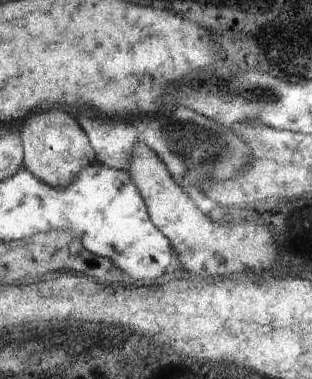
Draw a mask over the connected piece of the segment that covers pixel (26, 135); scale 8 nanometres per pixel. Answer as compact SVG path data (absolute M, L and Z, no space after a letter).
M58 107L39 110L24 120L20 137L24 151L24 167L53 188L70 187L78 173L95 161L84 128L70 113L58 111Z

